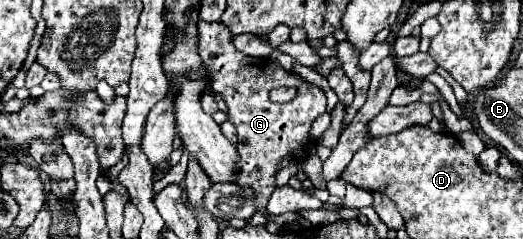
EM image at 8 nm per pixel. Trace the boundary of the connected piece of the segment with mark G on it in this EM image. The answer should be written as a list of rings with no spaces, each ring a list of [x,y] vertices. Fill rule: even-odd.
[[[203,19],[197,21],[199,27],[199,55],[209,71],[209,81],[213,93],[219,93],[227,103],[227,117],[237,127],[239,143],[239,161],[235,167],[235,181],[239,185],[251,185],[257,193],[257,211],[263,213],[269,195],[275,191],[275,173],[277,161],[285,155],[293,155],[295,159],[303,159],[305,151],[311,145],[309,129],[311,123],[325,113],[327,99],[325,91],[317,85],[303,83],[277,67],[271,59],[253,59],[249,55],[241,55],[235,51],[231,43],[231,31],[223,23],[207,23]],[[277,87],[295,87],[295,99],[287,103],[273,103],[269,93]]]

